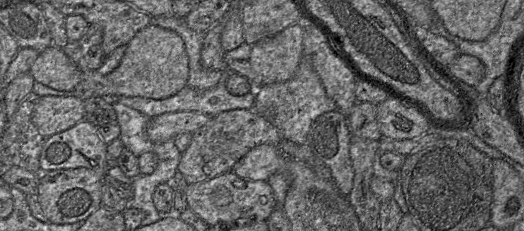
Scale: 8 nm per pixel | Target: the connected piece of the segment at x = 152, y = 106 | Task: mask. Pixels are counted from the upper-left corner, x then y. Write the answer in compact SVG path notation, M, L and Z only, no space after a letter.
M228 69L223 71L222 80L213 88L207 90L194 89L189 86L185 86L182 90L180 90L175 95L164 99L151 99L151 98L143 98L143 97L103 97L108 99L111 103L119 102L123 105L126 105L130 108L133 108L140 113L152 118L154 116L158 116L164 113L169 112L180 112L180 111L196 111L200 113L204 113L213 117L222 112L234 110L234 109L244 109L250 110L253 109L255 102L255 92L256 90L243 95L243 96L235 96L228 92L226 88L226 80L229 74L232 73Z

